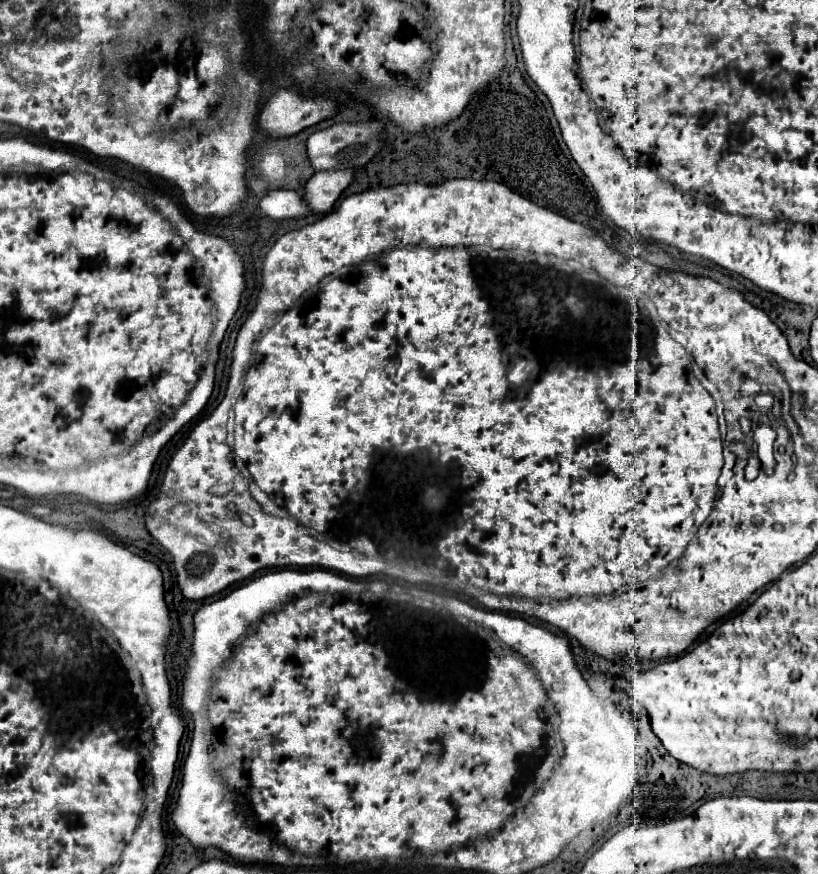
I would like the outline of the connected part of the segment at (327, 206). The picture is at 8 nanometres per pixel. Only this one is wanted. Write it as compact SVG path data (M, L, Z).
M354 170L316 172L306 182L306 198L312 212L318 212L318 214L330 212L338 196L348 188L352 180L354 180Z

